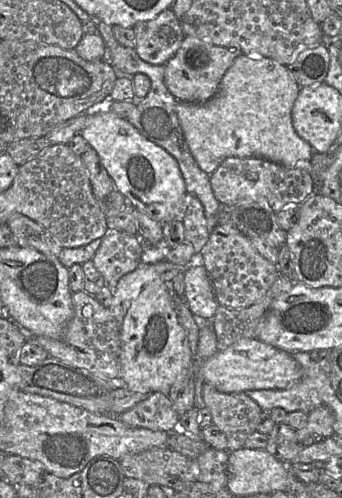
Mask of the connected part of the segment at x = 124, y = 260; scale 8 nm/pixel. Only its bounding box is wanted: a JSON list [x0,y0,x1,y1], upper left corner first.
[91,231,142,289]

